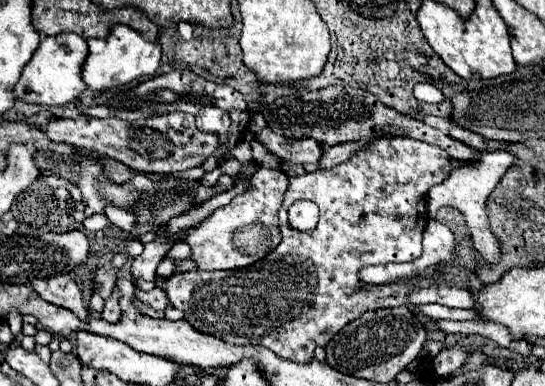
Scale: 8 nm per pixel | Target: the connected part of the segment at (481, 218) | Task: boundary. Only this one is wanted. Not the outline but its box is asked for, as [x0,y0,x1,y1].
[427,150,513,264]

